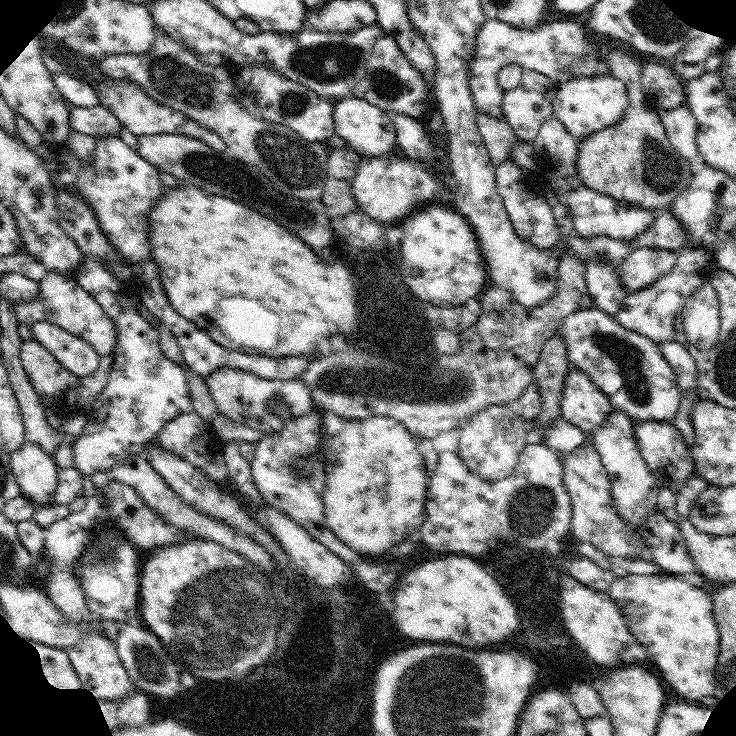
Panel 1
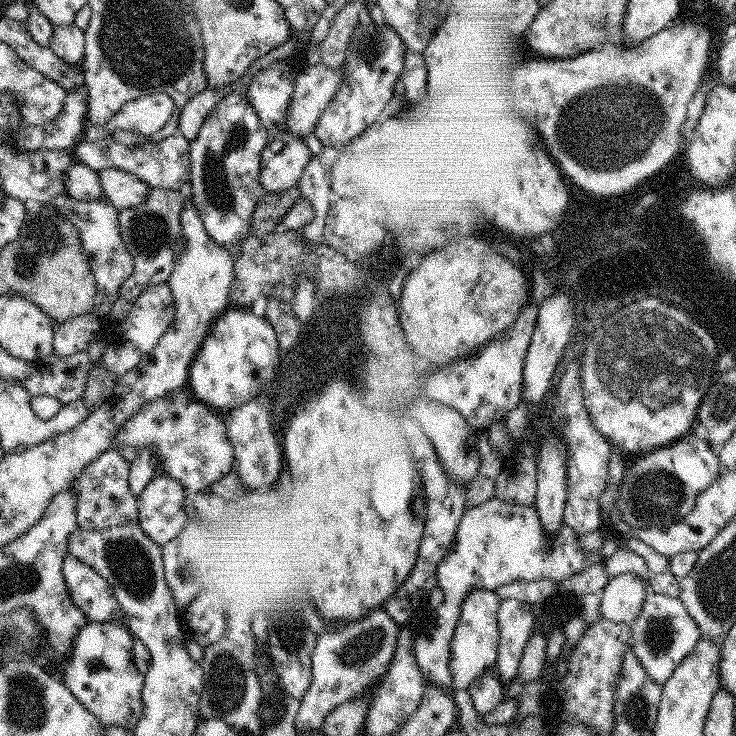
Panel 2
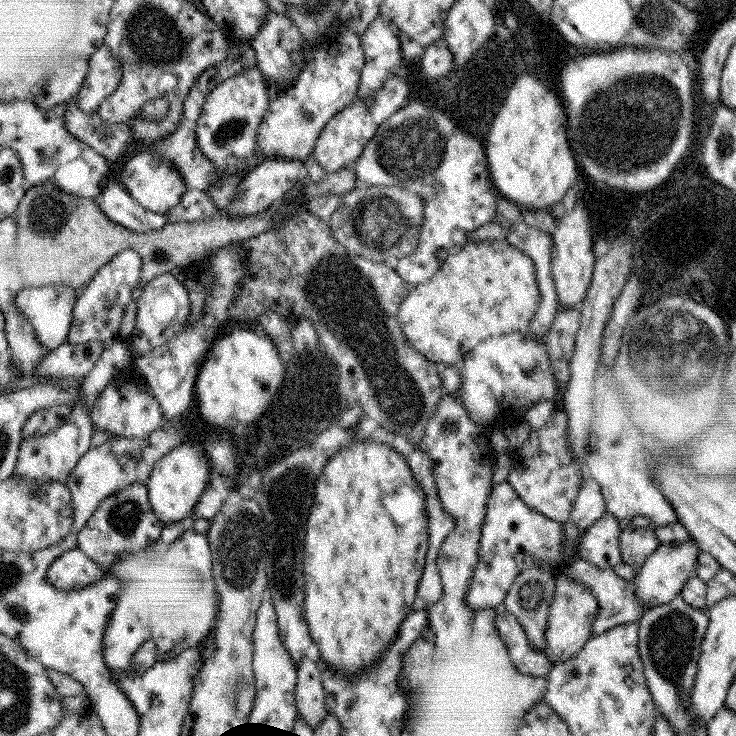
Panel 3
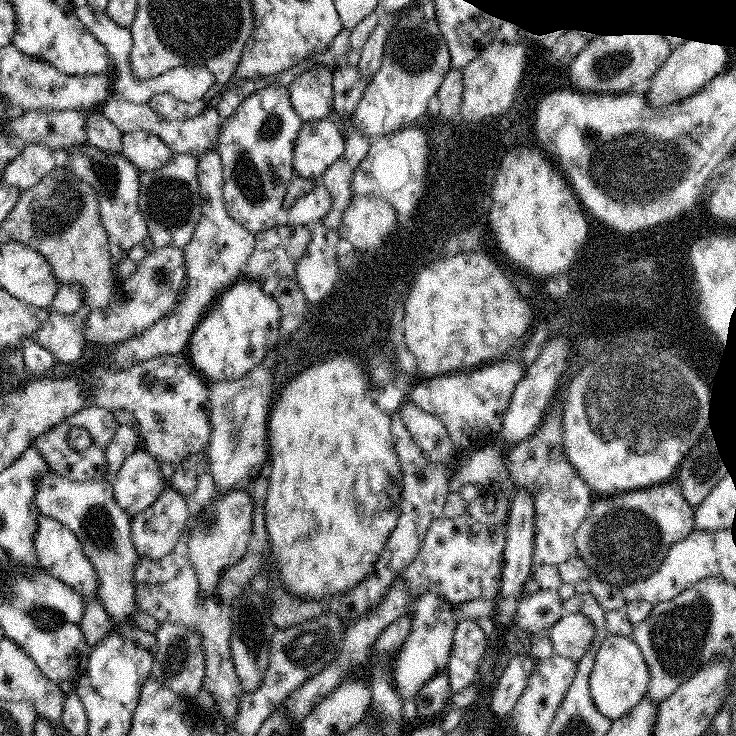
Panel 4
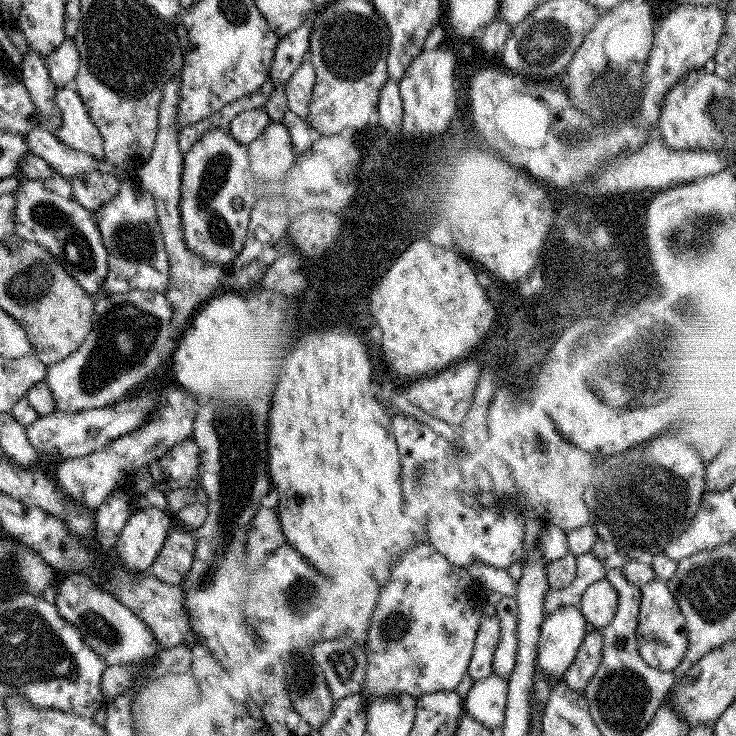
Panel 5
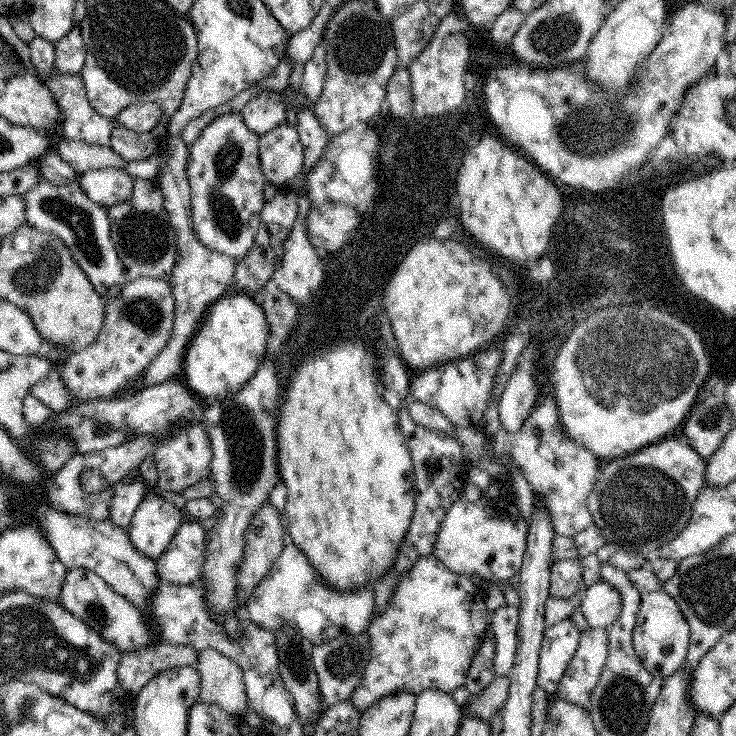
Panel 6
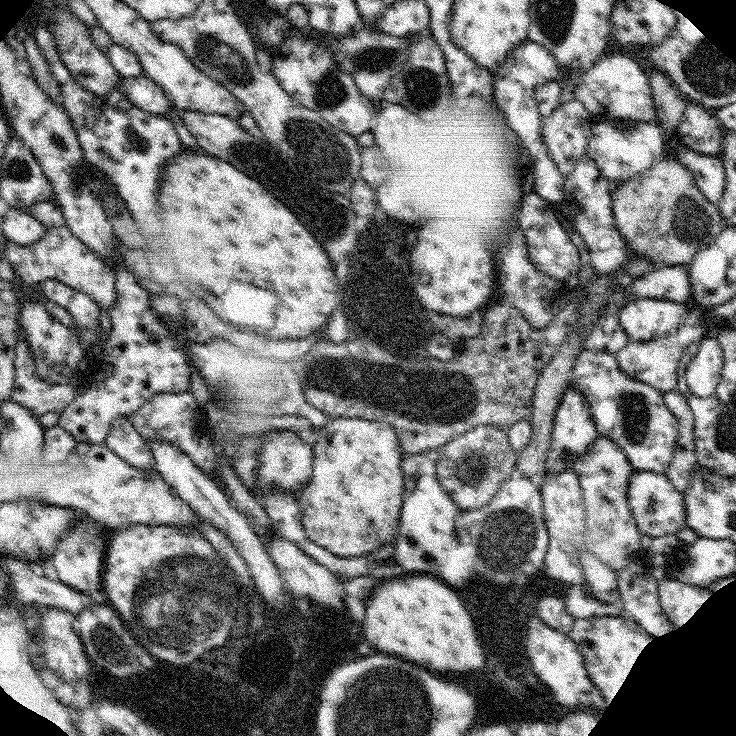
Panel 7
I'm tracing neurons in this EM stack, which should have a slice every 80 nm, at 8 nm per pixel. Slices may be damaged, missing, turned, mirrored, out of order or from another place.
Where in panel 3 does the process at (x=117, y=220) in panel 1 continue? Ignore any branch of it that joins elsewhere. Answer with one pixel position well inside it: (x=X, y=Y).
(x=372, y=711)

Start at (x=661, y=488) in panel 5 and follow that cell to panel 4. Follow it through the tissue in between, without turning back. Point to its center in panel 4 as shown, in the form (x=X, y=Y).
(x=627, y=537)

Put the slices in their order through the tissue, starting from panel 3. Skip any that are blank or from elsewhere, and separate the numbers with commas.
3, 7, 1, 2, 4, 6, 5

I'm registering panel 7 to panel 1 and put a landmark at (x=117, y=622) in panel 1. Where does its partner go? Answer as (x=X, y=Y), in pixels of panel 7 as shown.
(x=82, y=582)

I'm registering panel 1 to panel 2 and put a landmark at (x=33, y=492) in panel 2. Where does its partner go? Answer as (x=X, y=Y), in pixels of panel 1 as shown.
(x=444, y=19)

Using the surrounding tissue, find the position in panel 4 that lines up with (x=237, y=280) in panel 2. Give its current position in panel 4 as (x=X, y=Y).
(x=252, y=261)

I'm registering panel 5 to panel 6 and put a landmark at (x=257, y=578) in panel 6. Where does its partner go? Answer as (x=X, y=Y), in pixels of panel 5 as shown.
(x=251, y=583)

